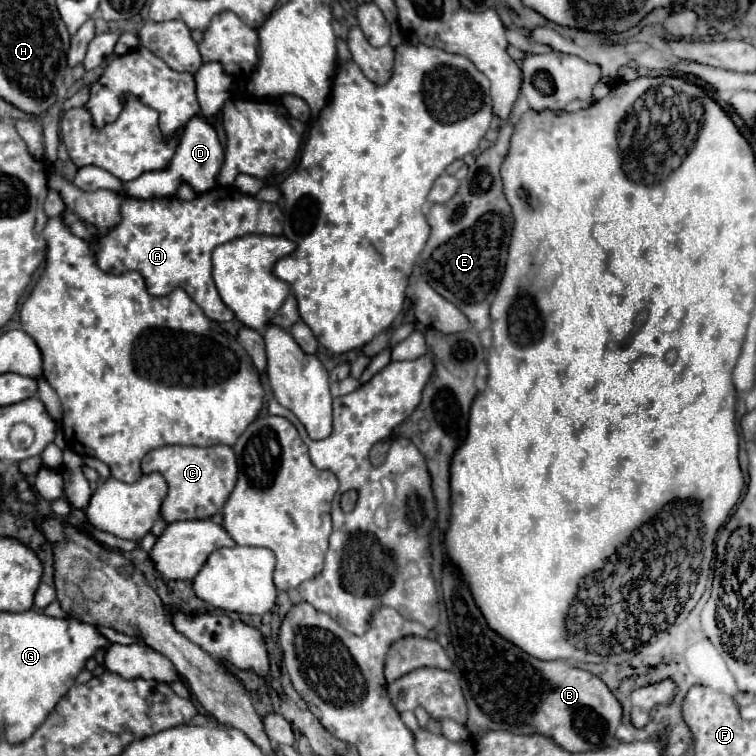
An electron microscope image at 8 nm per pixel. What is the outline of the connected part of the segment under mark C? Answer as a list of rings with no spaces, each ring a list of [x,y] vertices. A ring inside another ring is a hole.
[[[163,446],[145,454],[141,464],[143,474],[159,472],[169,484],[169,494],[161,506],[165,522],[175,520],[203,520],[217,514],[229,498],[237,482],[237,460],[231,446]]]

